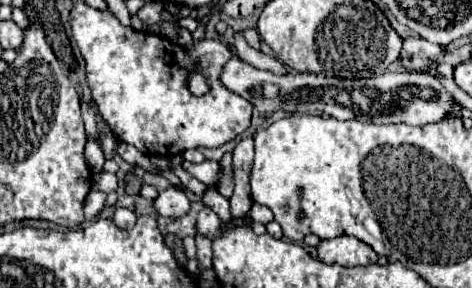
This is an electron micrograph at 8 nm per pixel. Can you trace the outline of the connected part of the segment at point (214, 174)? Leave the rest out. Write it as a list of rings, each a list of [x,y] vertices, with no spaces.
[[[206,160],[200,165],[194,165],[190,161],[182,161],[182,169],[188,171],[192,177],[200,179],[206,185],[217,184],[222,176],[222,167],[219,162]]]

